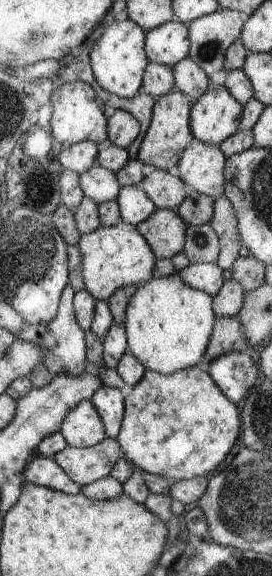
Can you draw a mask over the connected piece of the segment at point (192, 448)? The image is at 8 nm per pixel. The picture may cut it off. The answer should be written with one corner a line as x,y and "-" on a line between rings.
203,365
184,368
171,374
146,370
143,378
124,398
124,415
121,430
116,436
124,458
141,468
142,472
159,475
174,481
194,479
217,470
227,458
239,438
241,418
233,404
213,382

